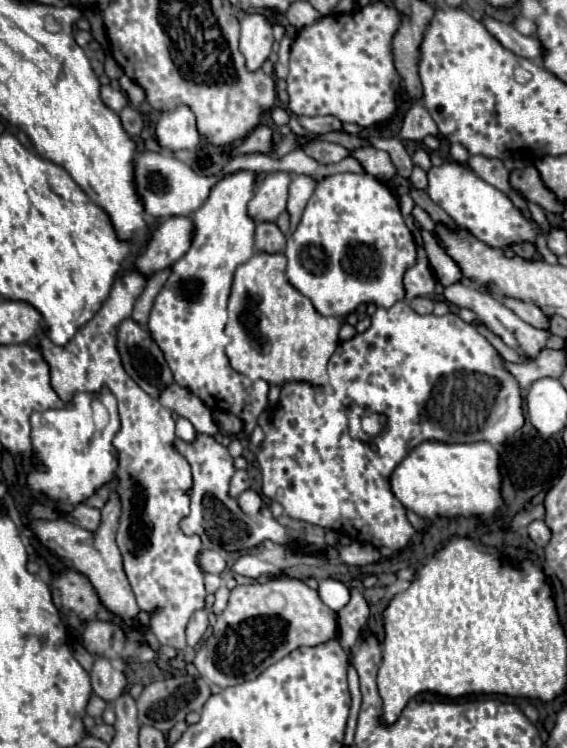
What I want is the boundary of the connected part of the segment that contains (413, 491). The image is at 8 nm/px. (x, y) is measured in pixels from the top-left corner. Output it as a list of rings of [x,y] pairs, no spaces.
[[[422,442],[416,446],[392,474],[394,496],[422,518],[466,516],[490,518],[504,504],[500,494],[502,474],[498,468],[498,452],[490,442],[476,444],[440,444]]]

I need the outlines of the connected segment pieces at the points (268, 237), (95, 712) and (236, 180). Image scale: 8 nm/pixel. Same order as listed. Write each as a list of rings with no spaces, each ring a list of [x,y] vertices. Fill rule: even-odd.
[[[258,222],[256,224],[256,248],[260,252],[284,252],[286,238],[276,224]]]
[[[92,696],[90,698],[90,702],[88,702],[88,714],[92,716],[92,718],[100,718],[102,716],[102,712],[104,712],[104,708],[106,708],[106,702],[100,698],[100,696]]]
[[[240,170],[224,176],[212,188],[208,200],[192,214],[194,232],[188,252],[172,264],[168,282],[158,292],[148,330],[162,348],[164,360],[174,374],[174,382],[196,394],[210,410],[232,412],[244,422],[246,438],[252,434],[260,412],[268,404],[266,380],[252,382],[238,374],[226,356],[230,338],[224,334],[226,302],[234,270],[254,252],[254,220],[246,212],[246,204],[254,196],[254,174]]]

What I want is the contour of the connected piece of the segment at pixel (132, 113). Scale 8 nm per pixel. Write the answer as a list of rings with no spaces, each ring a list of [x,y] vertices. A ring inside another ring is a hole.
[[[126,106],[122,108],[122,112],[118,114],[120,116],[120,122],[122,122],[122,128],[130,134],[130,136],[138,136],[144,122],[142,122],[142,116],[132,108],[132,106]]]

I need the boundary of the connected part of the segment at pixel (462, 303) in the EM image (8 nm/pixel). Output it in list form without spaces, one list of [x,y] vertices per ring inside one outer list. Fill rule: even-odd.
[[[456,282],[456,284],[450,284],[444,288],[444,298],[452,304],[456,304],[458,308],[468,308],[472,312],[478,314],[478,318],[488,326],[488,330],[492,330],[494,334],[498,334],[504,344],[508,344],[512,350],[516,350],[522,358],[536,358],[540,354],[540,350],[544,348],[546,344],[546,338],[548,338],[548,332],[544,330],[538,330],[530,324],[526,324],[524,320],[520,320],[512,310],[508,310],[500,300],[496,300],[492,294],[486,294],[486,292],[478,292],[476,288],[472,286],[466,286],[462,282]]]

